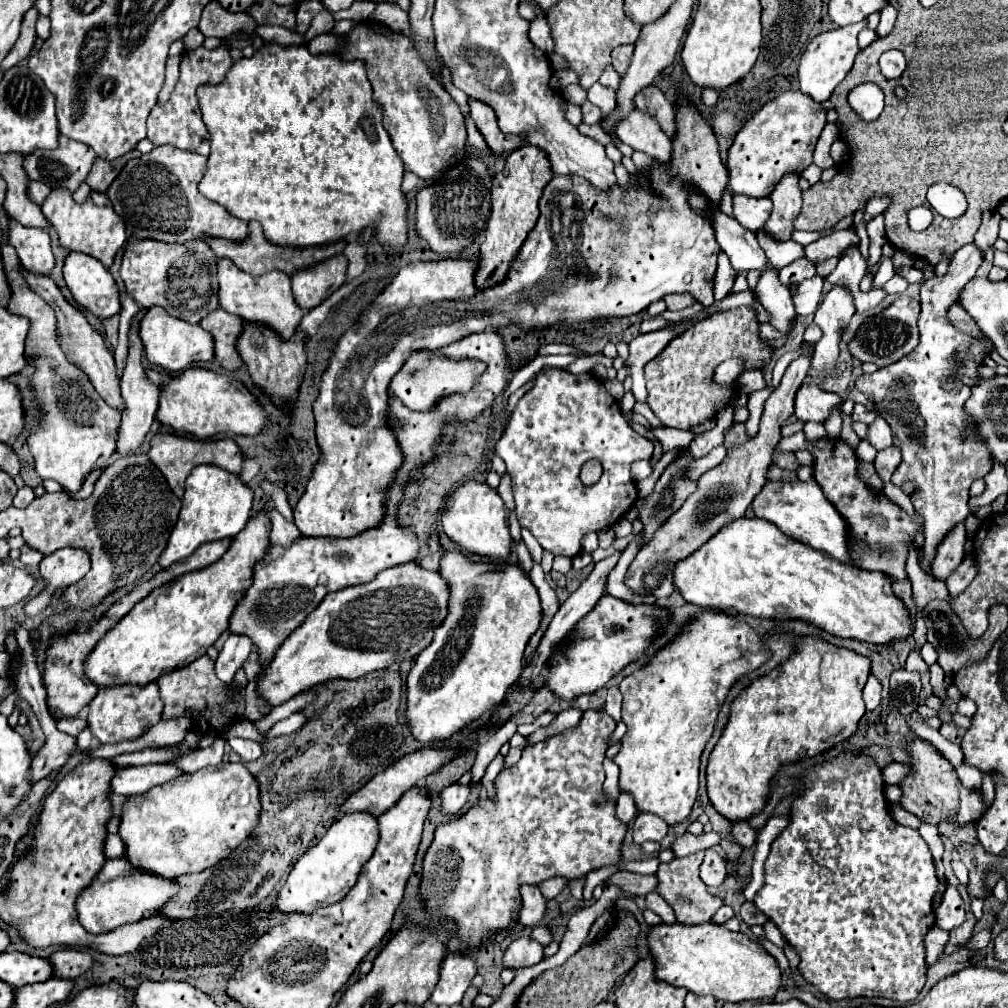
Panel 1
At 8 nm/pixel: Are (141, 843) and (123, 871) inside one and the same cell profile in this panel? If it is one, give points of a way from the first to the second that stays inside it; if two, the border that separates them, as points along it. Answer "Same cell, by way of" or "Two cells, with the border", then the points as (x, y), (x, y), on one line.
Two cells, with the border (123, 857), (131, 863), (133, 868), (150, 872), (151, 874), (161, 876), (161, 878), (176, 879)

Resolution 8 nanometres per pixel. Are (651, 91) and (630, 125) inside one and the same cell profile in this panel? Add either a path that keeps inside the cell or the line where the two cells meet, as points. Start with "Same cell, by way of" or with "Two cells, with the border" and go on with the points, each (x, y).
Two cells, with the border (634, 107), (654, 116), (661, 125), (661, 128), (667, 133), (667, 136), (672, 139)

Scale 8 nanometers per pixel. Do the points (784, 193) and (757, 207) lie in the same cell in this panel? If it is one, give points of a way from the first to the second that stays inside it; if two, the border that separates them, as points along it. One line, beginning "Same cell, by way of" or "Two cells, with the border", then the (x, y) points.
Two cells, with the border (760, 231), (762, 225), (767, 222), (773, 211), (773, 203), (769, 197)

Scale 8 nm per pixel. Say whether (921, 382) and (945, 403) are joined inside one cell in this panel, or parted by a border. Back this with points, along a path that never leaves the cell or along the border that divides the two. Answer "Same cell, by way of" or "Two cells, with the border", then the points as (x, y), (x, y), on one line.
Same cell, by way of (933, 389)

